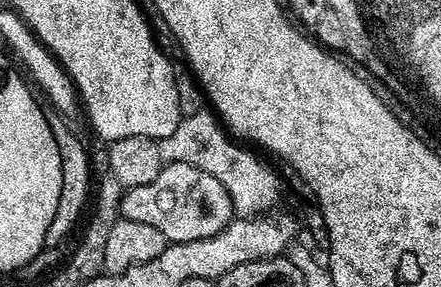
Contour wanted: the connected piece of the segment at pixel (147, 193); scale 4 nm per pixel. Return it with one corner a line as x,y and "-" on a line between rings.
167,163
156,181
148,185
129,188
122,196
121,218
128,221
144,221
152,229
160,229
170,243
200,241
212,237
228,226
235,218
234,206
220,181
204,169
187,163

